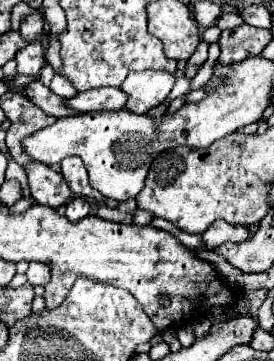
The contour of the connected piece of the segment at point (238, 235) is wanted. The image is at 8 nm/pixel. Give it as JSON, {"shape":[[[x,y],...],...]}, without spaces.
{"shape":[[[216,220],[216,224],[212,224],[204,234],[202,234],[204,242],[208,244],[208,248],[216,248],[224,242],[242,242],[248,238],[248,226],[234,226],[228,224],[226,220]]]}

